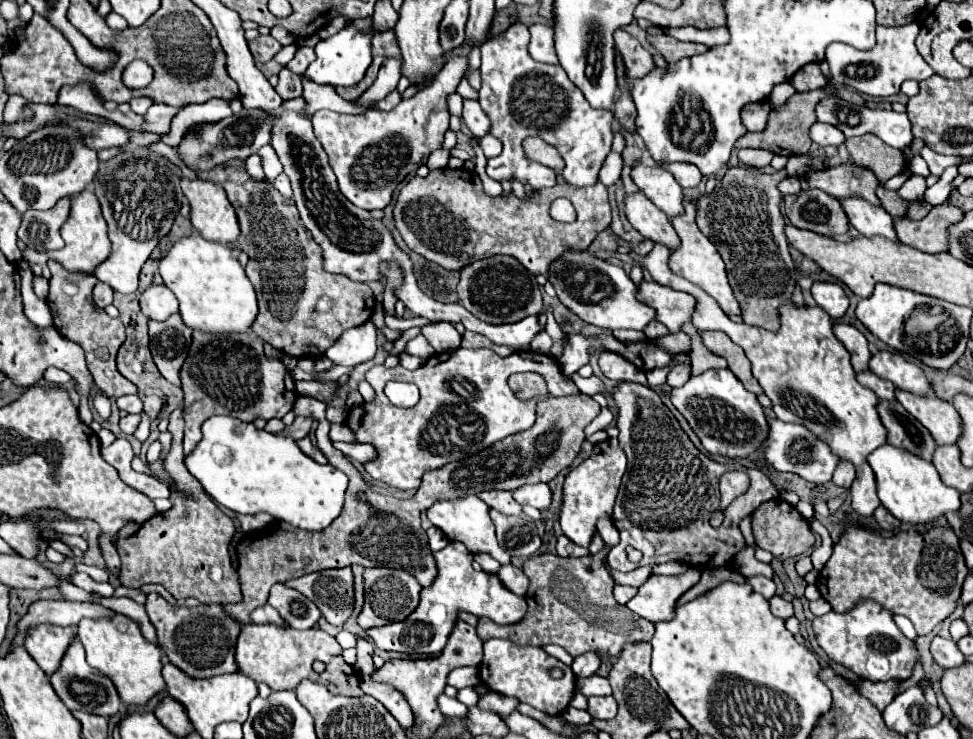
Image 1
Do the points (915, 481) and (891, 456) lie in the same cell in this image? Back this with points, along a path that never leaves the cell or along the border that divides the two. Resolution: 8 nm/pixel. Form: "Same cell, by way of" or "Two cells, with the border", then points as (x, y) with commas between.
Same cell, by way of (903, 470)

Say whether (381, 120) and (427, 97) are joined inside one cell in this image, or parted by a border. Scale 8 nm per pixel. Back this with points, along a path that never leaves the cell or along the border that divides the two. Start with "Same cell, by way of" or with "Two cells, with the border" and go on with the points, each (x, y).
Same cell, by way of (400, 112)

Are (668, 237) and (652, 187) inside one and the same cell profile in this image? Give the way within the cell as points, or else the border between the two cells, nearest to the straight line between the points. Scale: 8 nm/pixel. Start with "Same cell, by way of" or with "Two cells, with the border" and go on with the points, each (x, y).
Two cells, with the border (640, 190), (657, 207), (659, 207), (660, 210), (663, 210), (664, 214), (667, 214), (668, 218), (670, 218)

